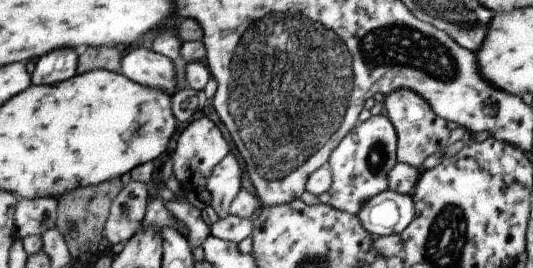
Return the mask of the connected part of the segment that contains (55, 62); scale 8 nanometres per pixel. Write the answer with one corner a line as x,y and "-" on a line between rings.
67,48
53,50
37,62
31,82
39,84
39,86
47,86
47,84
57,84
57,82
69,80
73,74
77,75
75,66
77,66
77,54
73,50
67,50

